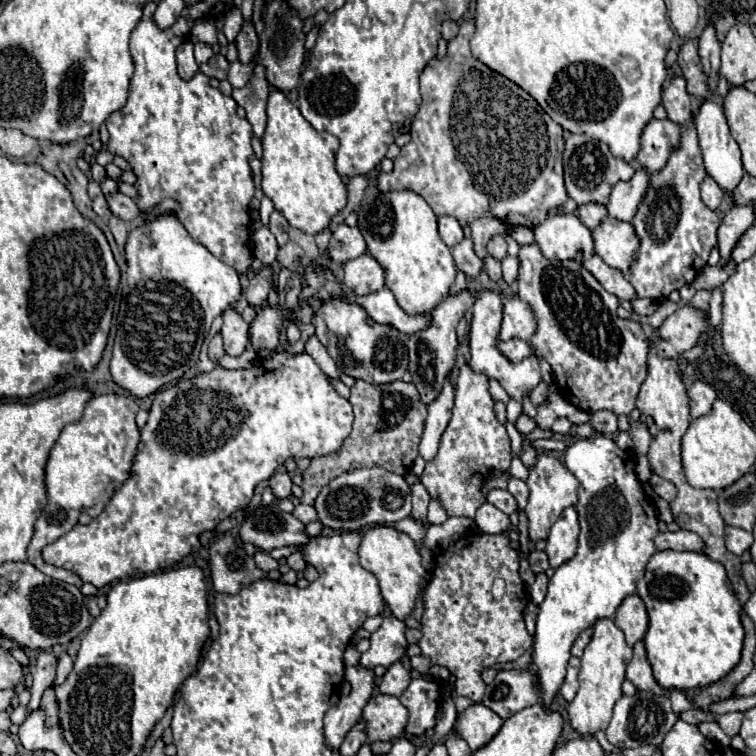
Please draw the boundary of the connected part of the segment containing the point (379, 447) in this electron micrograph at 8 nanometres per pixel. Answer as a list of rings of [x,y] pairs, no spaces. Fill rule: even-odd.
[[[356,380],[354,386],[350,388],[350,398],[348,398],[348,402],[350,402],[352,408],[354,408],[354,424],[352,424],[352,432],[350,432],[350,436],[342,442],[340,450],[336,450],[336,452],[332,452],[332,454],[326,454],[326,456],[316,456],[316,458],[312,458],[308,470],[302,474],[302,478],[304,478],[304,482],[302,482],[302,492],[304,492],[304,494],[302,494],[302,498],[300,498],[302,504],[314,504],[314,500],[316,500],[320,488],[322,488],[328,480],[332,480],[332,478],[336,478],[336,476],[340,476],[340,474],[344,474],[344,472],[348,472],[348,470],[352,470],[352,468],[362,468],[362,466],[382,466],[382,468],[386,468],[386,470],[392,472],[392,474],[406,476],[406,474],[410,472],[414,460],[418,458],[418,444],[420,444],[420,438],[422,438],[422,432],[424,432],[424,420],[426,420],[426,404],[420,404],[420,396],[416,396],[416,388],[414,388],[414,384],[406,384],[406,382],[402,382],[402,380],[396,380],[396,382],[390,382],[390,384],[368,384],[368,382],[364,382],[364,380]]]

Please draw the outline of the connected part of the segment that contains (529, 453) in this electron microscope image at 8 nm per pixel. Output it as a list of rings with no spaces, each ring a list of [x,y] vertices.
[[[524,440],[520,452],[520,459],[527,468],[534,465],[537,456],[537,451],[532,447],[531,443],[529,440]]]

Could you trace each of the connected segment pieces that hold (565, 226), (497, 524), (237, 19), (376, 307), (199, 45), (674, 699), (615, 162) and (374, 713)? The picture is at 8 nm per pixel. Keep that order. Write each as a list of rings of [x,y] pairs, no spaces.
[[[576,214],[546,216],[544,222],[534,226],[534,238],[536,238],[536,244],[540,246],[542,254],[550,260],[554,258],[554,260],[578,260],[578,262],[582,262],[594,254],[590,230],[580,222],[580,218]]]
[[[484,502],[476,510],[474,522],[480,528],[480,532],[484,532],[484,534],[502,534],[510,528],[510,518],[504,512],[500,512],[496,506],[488,504],[488,502]]]
[[[233,6],[225,14],[223,32],[228,42],[234,42],[243,25],[243,17],[239,8]]]
[[[382,288],[380,292],[374,292],[374,294],[368,294],[368,296],[356,296],[354,292],[346,290],[346,298],[360,304],[360,306],[364,306],[368,316],[372,320],[376,320],[378,324],[390,324],[390,326],[398,328],[404,334],[414,334],[414,332],[426,330],[432,322],[430,312],[416,314],[416,316],[406,314],[398,306],[394,294],[388,288]]]
[[[196,42],[196,44],[194,44],[194,56],[196,56],[196,62],[198,62],[198,64],[206,62],[212,54],[214,54],[214,52],[212,52],[212,48],[210,48],[208,44],[204,44],[204,42]]]
[[[668,690],[668,696],[670,696],[670,702],[672,702],[672,708],[676,714],[684,712],[684,710],[690,710],[692,704],[690,700],[680,692],[680,690]]]
[[[578,134],[578,136],[570,136],[564,144],[566,190],[568,190],[568,196],[574,198],[578,204],[586,204],[586,202],[604,204],[610,188],[620,180],[630,180],[632,174],[634,174],[634,168],[628,162],[624,162],[622,158],[616,158],[610,152],[608,144],[600,140],[594,140],[586,134]]]
[[[378,694],[370,698],[362,712],[362,722],[366,726],[366,744],[396,740],[404,734],[408,722],[406,708],[394,696]]]

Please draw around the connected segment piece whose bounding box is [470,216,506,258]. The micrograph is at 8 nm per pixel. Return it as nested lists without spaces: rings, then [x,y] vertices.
[[[482,216],[470,224],[472,228],[472,240],[474,240],[474,250],[480,258],[486,254],[486,244],[494,234],[506,234],[504,222],[500,222],[496,216]]]

